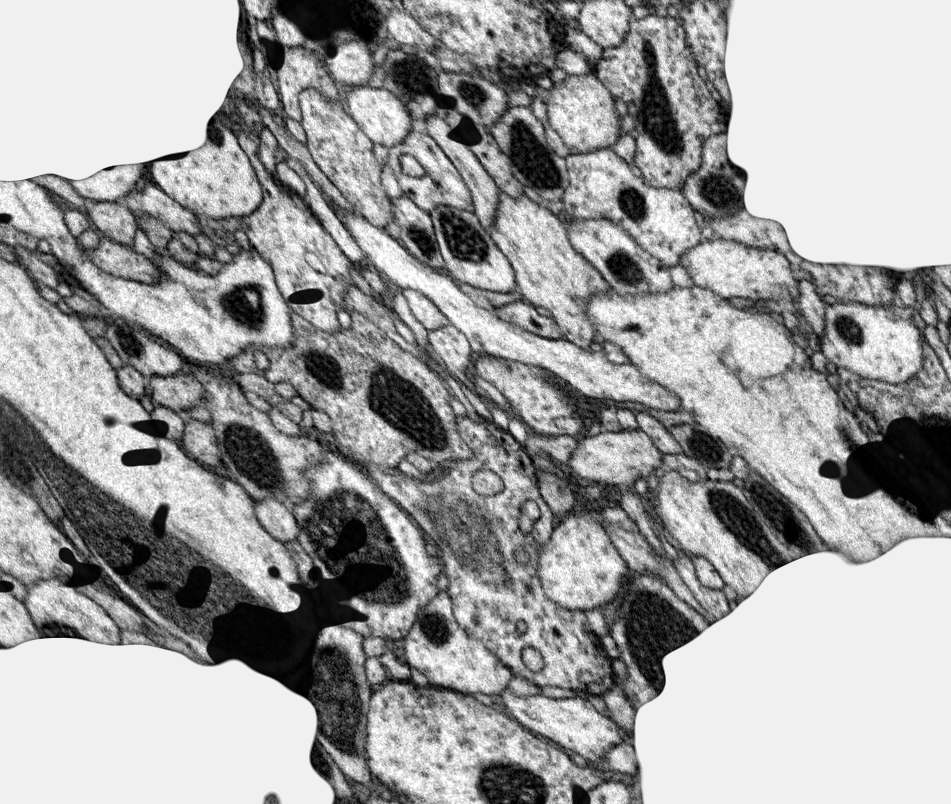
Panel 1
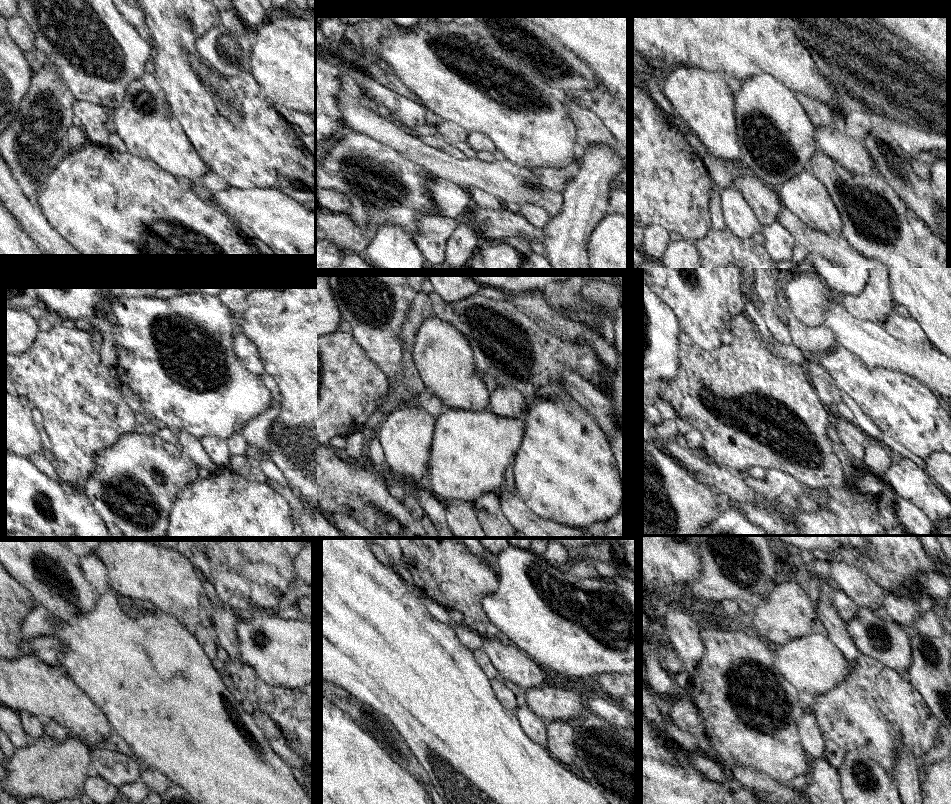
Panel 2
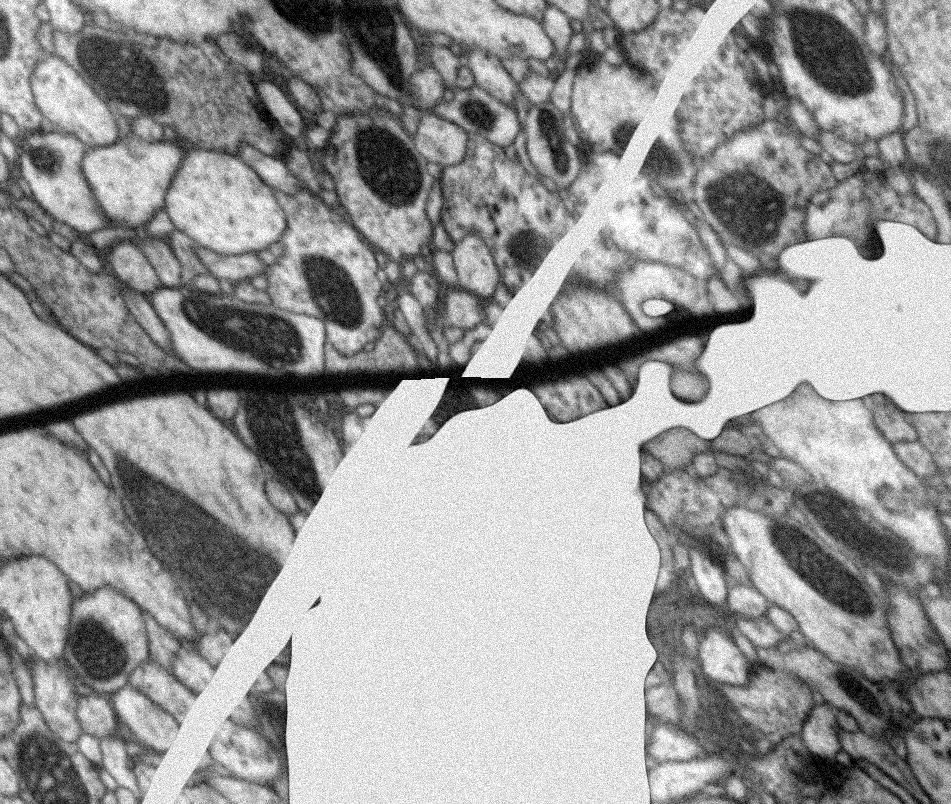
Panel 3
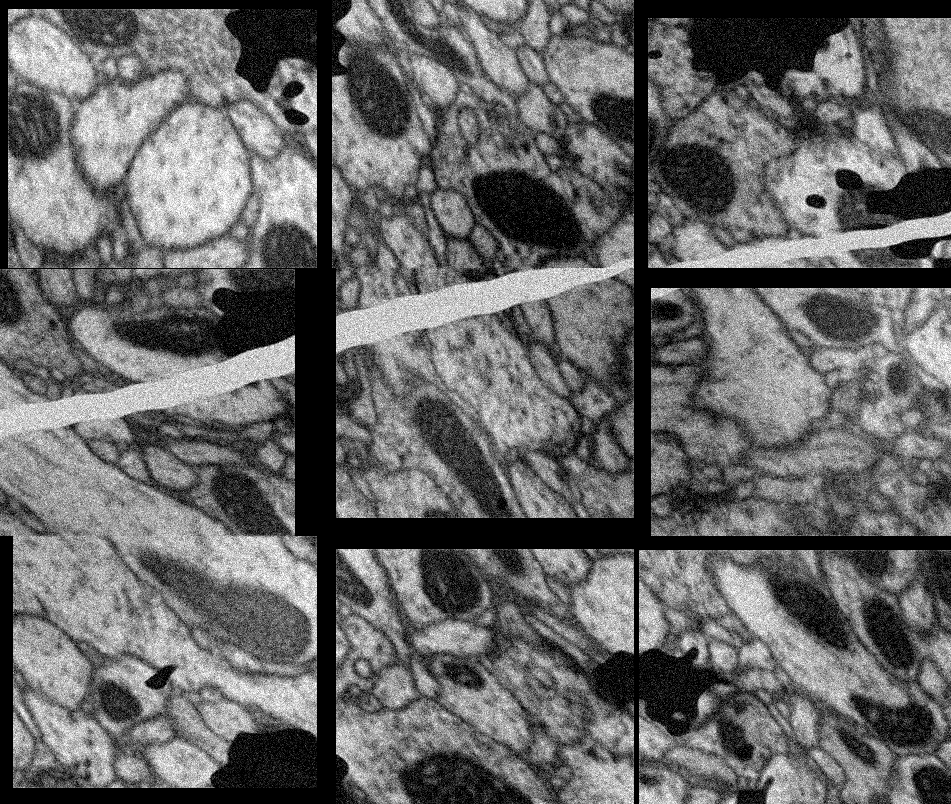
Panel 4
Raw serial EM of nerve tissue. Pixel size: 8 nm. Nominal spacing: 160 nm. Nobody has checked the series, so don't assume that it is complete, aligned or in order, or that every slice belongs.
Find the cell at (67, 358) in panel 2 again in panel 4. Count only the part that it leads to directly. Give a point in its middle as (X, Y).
(679, 61)

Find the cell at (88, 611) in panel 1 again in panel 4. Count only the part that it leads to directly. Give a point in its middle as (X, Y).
(124, 693)

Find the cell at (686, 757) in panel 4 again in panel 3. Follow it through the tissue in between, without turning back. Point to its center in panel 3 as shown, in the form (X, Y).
(661, 702)

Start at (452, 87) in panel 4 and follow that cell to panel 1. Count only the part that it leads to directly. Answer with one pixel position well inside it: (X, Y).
(382, 115)

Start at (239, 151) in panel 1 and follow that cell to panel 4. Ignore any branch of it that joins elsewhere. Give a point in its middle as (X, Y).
(191, 176)

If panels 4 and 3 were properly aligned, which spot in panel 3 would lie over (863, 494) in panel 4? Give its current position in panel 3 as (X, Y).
(895, 499)

